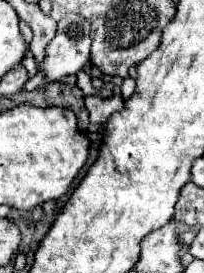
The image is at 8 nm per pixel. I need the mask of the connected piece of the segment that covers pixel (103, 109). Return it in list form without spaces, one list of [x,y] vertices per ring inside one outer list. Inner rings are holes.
[[[93,94],[93,96],[85,96],[85,106],[89,110],[89,120],[93,124],[105,124],[115,112],[121,110],[121,106],[125,106],[125,100],[119,94],[111,98],[101,98]]]

